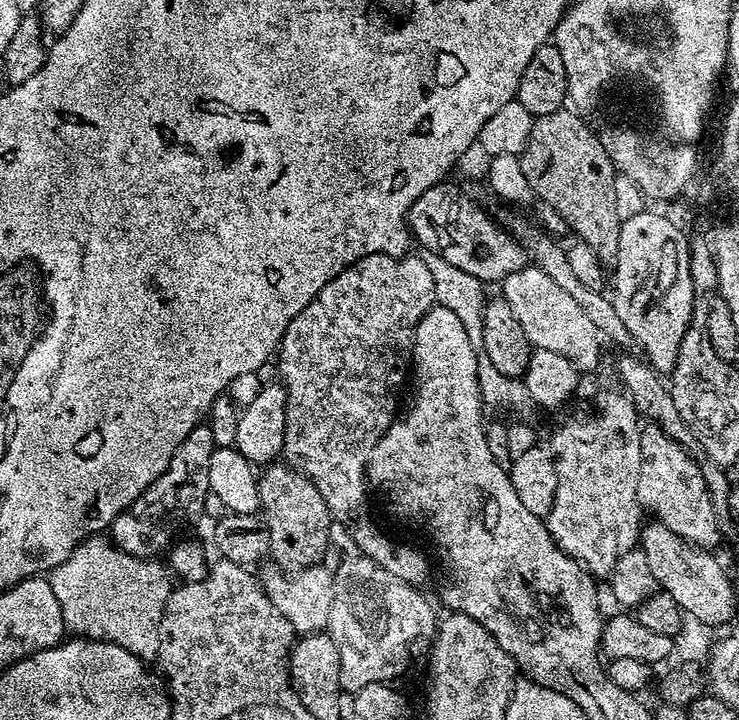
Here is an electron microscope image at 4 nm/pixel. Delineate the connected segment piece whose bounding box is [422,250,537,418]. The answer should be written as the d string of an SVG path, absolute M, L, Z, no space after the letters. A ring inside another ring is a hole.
M435 250L428 251L428 253L423 253L422 258L430 270L430 278L434 278L436 304L439 307L454 310L454 314L458 314L462 326L466 326L466 334L470 338L470 346L474 346L476 351L481 401L485 405L497 404L500 408L506 408L516 415L513 417L528 418L528 415L531 414L532 410L534 411L537 405L534 398L531 397L530 391L524 385L523 379L502 374L502 370L495 368L494 362L490 362L489 356L486 355L484 343L482 342L482 322L480 321L480 313L482 311L480 288L482 288L482 282L478 278L466 274L466 270L460 270L458 266L452 266L446 258L440 256L439 252Z

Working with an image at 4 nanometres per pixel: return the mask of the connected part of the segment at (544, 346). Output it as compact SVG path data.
M535 266L519 268L505 276L502 281L502 295L504 301L514 310L514 318L522 322L522 330L526 334L529 345L533 349L552 350L555 354L564 355L565 358L581 373L588 372L600 360L601 337L596 331L594 322L590 322L586 310L553 282L547 274Z

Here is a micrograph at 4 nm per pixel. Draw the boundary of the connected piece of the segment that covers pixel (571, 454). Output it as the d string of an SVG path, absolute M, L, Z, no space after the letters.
M608 388L605 392L600 392L596 396L596 409L589 416L576 416L573 420L568 420L556 433L552 436L552 444L550 443L550 451L553 460L556 461L556 478L557 486L554 490L554 502L550 506L546 517L548 525L548 533L554 538L554 542L559 546L565 554L572 556L578 563L584 565L593 577L604 578L611 577L615 568L616 560L628 549L637 547L640 543L640 532L642 527L642 509L640 499L638 498L638 470L642 466L642 450L640 449L640 433L642 431L642 420L636 413L636 408L632 404L631 398L624 390L615 392L614 389Z

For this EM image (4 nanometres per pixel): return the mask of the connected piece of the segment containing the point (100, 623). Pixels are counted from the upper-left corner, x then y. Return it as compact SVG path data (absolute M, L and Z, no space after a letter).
M104 538L81 540L70 558L50 573L65 629L80 638L108 640L151 661L160 649L160 623L174 587L173 577L159 559L131 556L100 539Z

